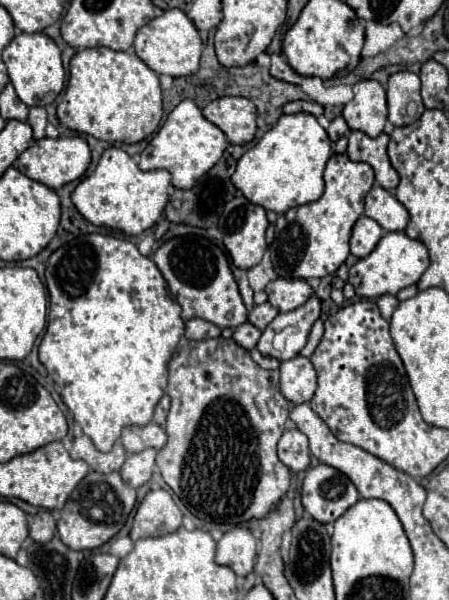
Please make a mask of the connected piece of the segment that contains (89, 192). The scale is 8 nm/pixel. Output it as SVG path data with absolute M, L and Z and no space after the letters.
M112 146L102 154L96 170L74 188L72 202L88 222L122 230L128 236L138 236L158 222L169 200L169 187L168 170L142 172L122 148Z

